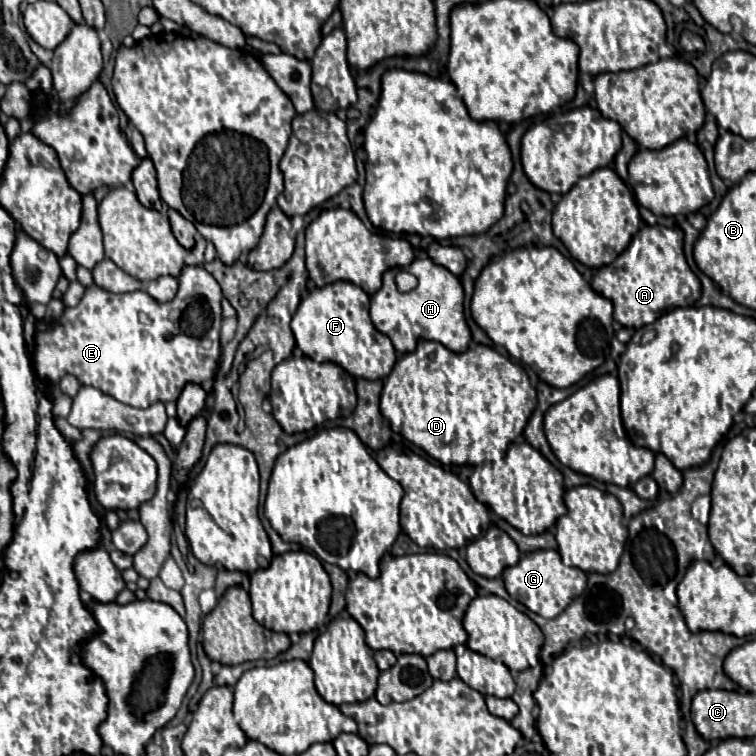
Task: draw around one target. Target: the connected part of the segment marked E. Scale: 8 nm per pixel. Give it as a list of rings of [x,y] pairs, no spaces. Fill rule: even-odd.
[[[202,266],[182,268],[178,292],[170,302],[158,302],[142,290],[114,294],[90,286],[80,304],[66,308],[52,330],[38,332],[34,368],[52,386],[64,374],[74,374],[80,384],[94,386],[134,408],[174,402],[184,384],[202,384],[214,378],[220,360],[220,300],[218,282]]]

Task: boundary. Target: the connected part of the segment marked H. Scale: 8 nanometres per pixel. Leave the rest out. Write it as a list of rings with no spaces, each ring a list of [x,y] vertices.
[[[430,258],[414,260],[406,270],[418,278],[418,286],[410,292],[400,292],[394,280],[398,274],[398,268],[388,270],[384,274],[382,288],[376,294],[372,294],[372,300],[370,300],[370,316],[374,326],[392,340],[394,348],[400,354],[412,352],[416,340],[442,342],[448,350],[454,350],[454,352],[466,350],[470,342],[470,330],[464,318],[464,306],[462,306],[464,290],[458,276],[434,264]]]

